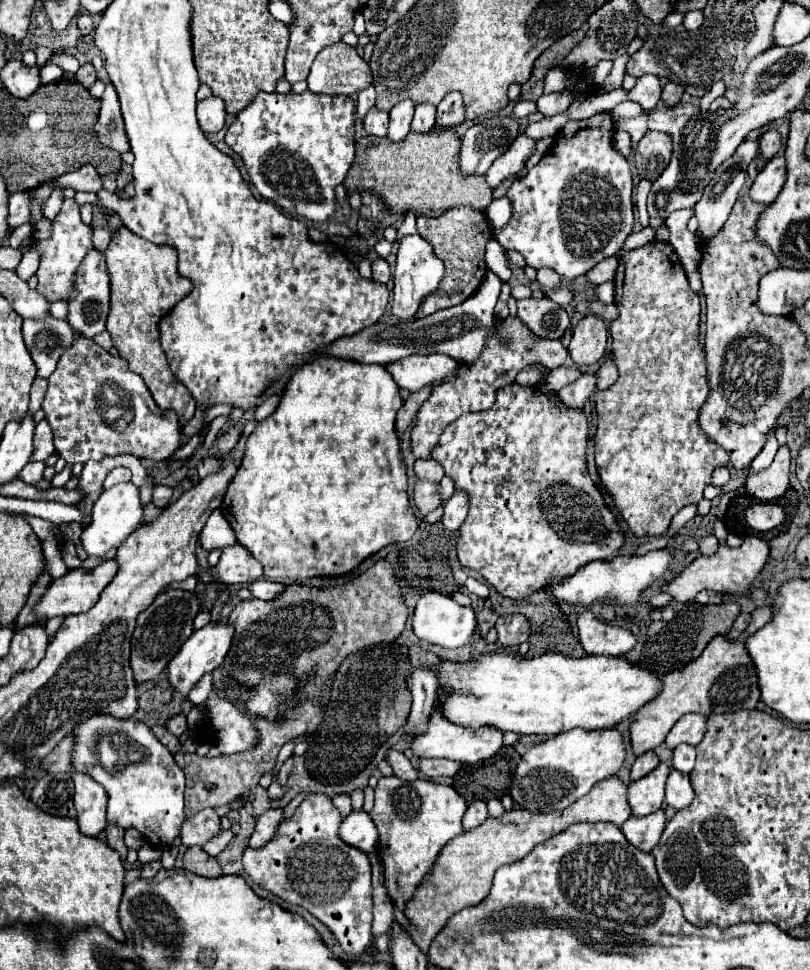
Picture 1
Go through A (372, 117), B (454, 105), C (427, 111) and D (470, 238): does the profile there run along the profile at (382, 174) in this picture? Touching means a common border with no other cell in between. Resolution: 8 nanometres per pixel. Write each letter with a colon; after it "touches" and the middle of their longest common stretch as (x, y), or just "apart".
A: touches (376, 136)
B: touches (443, 128)
C: touches (422, 132)
D: touches (451, 209)

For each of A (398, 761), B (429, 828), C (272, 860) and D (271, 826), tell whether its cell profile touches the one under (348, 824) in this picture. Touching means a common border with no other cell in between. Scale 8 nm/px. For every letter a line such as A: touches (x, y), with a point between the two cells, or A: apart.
A: apart
B: touches (376, 829)
C: touches (348, 843)
D: apart

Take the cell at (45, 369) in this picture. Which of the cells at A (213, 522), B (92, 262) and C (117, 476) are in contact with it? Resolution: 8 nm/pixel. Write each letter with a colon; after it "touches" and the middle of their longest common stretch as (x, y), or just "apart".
A: apart
B: touches (70, 326)
C: apart

